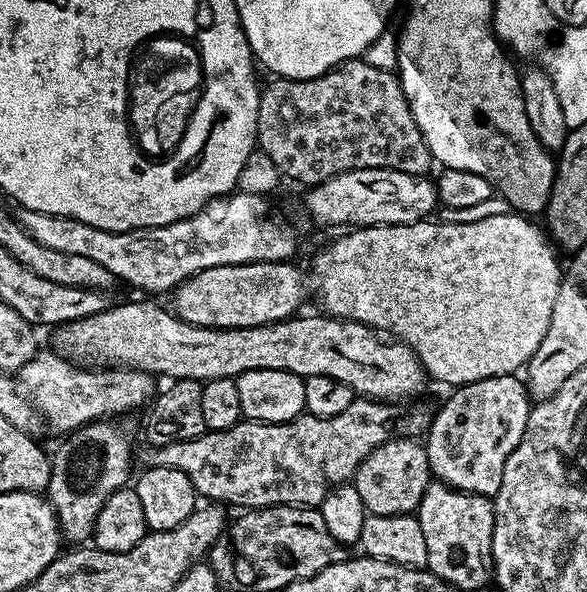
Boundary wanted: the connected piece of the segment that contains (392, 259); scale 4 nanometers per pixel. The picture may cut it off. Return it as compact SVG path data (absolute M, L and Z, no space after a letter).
M511 211L504 215L494 215L492 218L480 219L479 222L468 223L446 223L443 225L442 221L438 219L427 219L424 221L417 221L411 225L363 225L361 227L351 228L343 237L335 239L331 245L326 245L314 257L314 277L318 280L318 289L326 296L325 312L331 317L339 318L343 321L359 321L362 325L369 325L372 329L377 329L383 334L389 335L391 338L397 339L404 345L410 346L410 350L418 356L420 363L426 368L427 374L431 378L434 377L438 381L443 381L449 387L457 387L460 385L467 385L468 383L476 383L480 379L488 379L489 377L499 377L505 373L514 375L523 367L530 364L532 355L536 351L536 347L540 347L540 343L544 339L544 331L548 331L548 322L552 320L552 303L556 303L556 291L560 291L560 283L562 282L562 274L564 272L563 266L558 266L559 254L556 252L555 246L548 240L547 234L541 228L538 229L533 225L531 218L526 215L519 215L517 212Z

